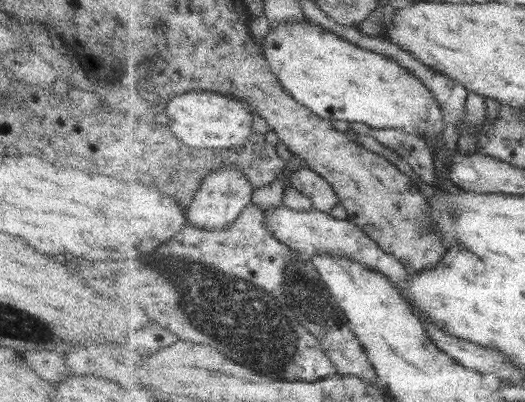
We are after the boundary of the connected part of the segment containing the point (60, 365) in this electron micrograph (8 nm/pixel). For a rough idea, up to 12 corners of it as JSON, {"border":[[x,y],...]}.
{"border":[[20,352],[26,364],[51,384],[72,375],[61,353]]}

